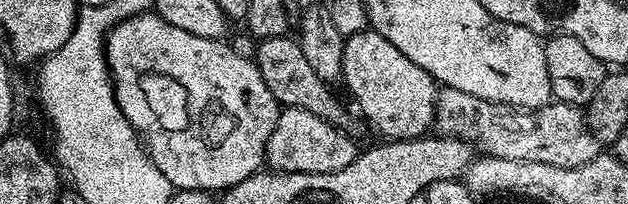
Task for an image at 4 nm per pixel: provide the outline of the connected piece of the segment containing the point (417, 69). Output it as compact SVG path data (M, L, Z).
M374 30L353 33L343 41L343 74L342 83L347 83L353 99L359 103L363 116L380 132L380 137L391 140L417 140L432 131L435 123L435 106L437 103L437 81L417 62L409 62L389 38L381 38Z

